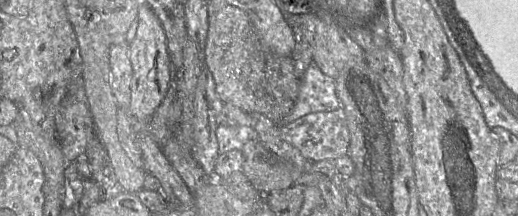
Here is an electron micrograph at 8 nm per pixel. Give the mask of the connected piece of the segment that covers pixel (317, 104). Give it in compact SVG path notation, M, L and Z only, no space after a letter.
M313 61L299 82L298 97L293 109L278 125L292 123L310 113L330 112L338 108L340 108L340 101L336 94L335 79L325 75Z

